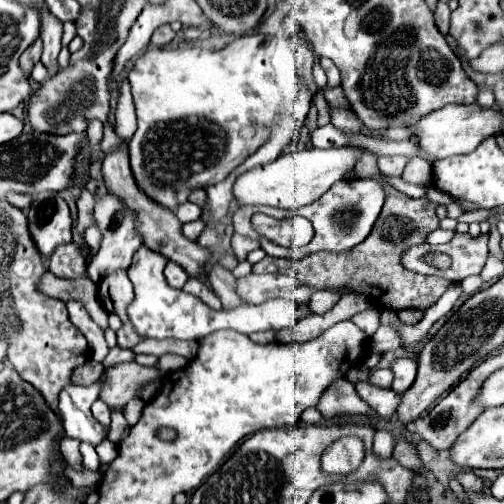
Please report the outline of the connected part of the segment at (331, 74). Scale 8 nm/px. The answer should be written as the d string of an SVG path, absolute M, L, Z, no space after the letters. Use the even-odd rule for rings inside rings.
M320 57L320 65L324 67L324 71L328 75L328 87L340 85L340 71L338 71L338 67L330 59L326 59L326 57Z

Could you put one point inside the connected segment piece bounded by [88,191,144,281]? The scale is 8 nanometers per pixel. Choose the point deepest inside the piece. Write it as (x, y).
(117, 224)

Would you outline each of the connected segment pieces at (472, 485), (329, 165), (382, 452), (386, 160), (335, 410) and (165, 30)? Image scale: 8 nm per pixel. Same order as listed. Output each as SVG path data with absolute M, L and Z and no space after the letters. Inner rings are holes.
M460 471L460 473L456 475L456 479L462 483L464 491L468 491L468 493L476 493L476 491L482 491L482 489L484 489L482 479L478 479L472 471Z
M338 147L338 149L304 149L298 153L280 155L276 161L268 165L254 167L242 173L234 183L234 197L240 205L274 205L286 209L300 209L312 201L316 201L330 185L346 175L356 167L360 157L366 151L360 147Z
M377 430L374 435L372 449L379 457L391 457L394 449L394 435L388 433L388 431Z
M380 157L378 159L378 169L386 177L400 177L406 161L408 161L408 157Z
M336 379L320 397L318 411L332 419L336 415L356 415L356 413L374 413L356 393L354 385L348 379Z
M160 25L154 33L152 33L152 39L150 39L150 45L152 47L164 47L168 45L172 39L174 39L174 31L170 29L170 25Z

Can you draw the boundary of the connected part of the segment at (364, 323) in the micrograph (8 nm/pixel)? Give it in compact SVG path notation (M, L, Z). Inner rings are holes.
M364 311L364 315L356 315L356 317L352 317L352 323L354 325L358 325L368 337L378 329L378 315L376 315L376 311Z

